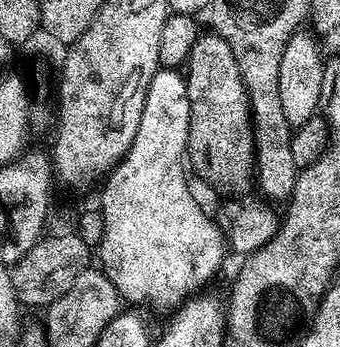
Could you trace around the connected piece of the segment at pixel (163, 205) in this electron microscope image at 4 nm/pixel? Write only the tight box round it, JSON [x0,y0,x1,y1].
[98,69,226,311]

